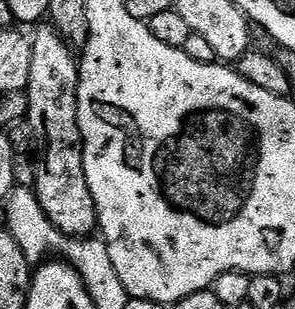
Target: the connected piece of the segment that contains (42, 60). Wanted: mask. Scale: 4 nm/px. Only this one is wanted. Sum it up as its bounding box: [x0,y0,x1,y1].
[26,23,98,238]

